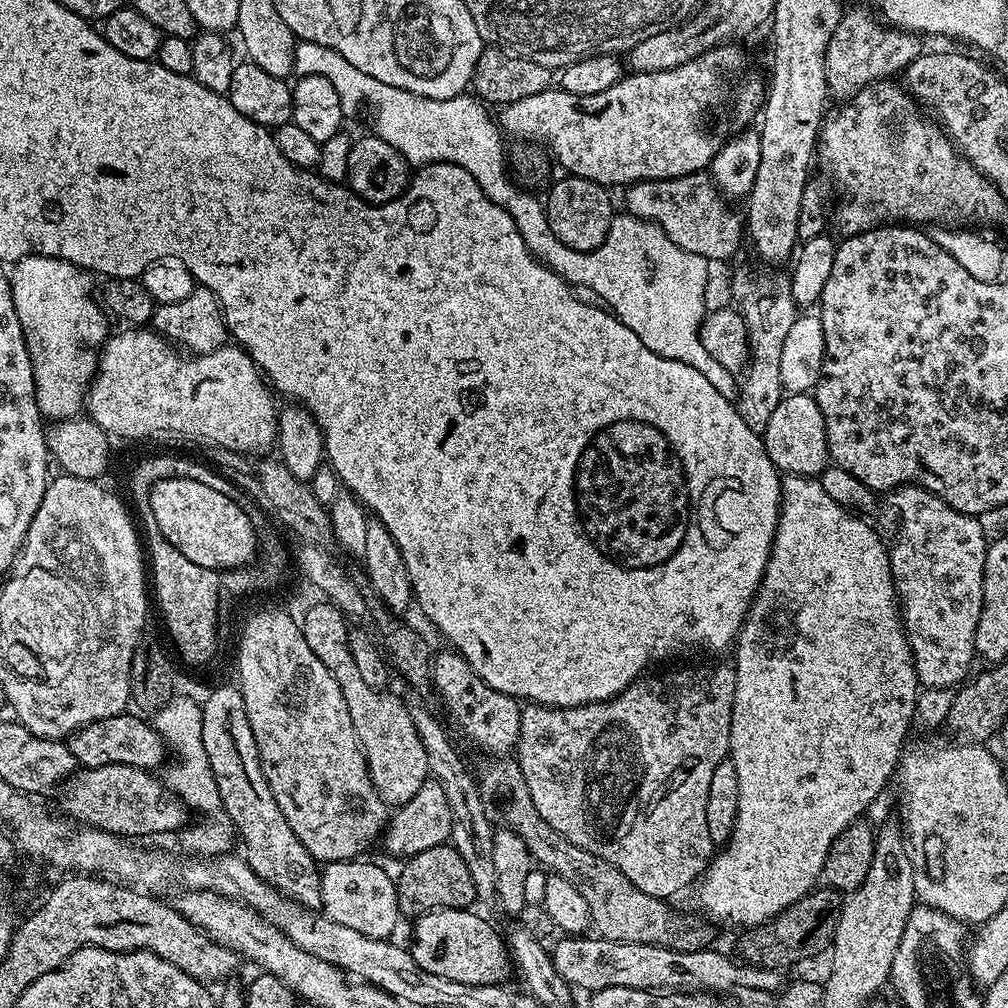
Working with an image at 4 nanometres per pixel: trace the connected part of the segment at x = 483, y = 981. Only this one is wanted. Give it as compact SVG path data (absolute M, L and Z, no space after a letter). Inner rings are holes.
M433 908L415 917L410 951L414 962L430 974L466 982L470 986L504 984L507 981L510 952L505 939L488 920L468 908Z

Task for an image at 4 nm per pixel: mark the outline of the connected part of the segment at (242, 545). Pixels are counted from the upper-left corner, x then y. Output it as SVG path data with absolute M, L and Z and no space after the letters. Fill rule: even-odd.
M168 477L153 486L146 508L152 511L149 512L150 518L158 524L158 530L168 539L170 546L174 546L187 560L198 566L213 570L241 568L251 565L257 555L256 534L250 518L226 494L213 487L188 478Z

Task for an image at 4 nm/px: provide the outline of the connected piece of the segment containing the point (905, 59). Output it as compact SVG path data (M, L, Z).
M849 7L840 17L834 34L830 34L830 46L826 46L828 90L835 99L837 96L837 101L847 101L866 85L895 77L895 72L896 75L903 73L908 64L921 55L919 35L893 30L873 16L864 8Z

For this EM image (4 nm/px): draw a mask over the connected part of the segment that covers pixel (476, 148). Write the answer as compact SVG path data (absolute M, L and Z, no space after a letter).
M309 40L297 43L293 66L297 77L322 75L326 78L337 90L345 110L356 108L365 100L376 115L375 135L380 136L382 142L390 142L398 154L408 159L409 165L446 162L470 170L486 198L505 208L510 218L514 218L526 246L541 264L551 272L557 272L568 285L577 289L589 288L594 295L600 296L599 303L623 324L630 326L630 330L642 338L646 350L667 360L694 366L694 370L698 370L698 374L702 374L718 394L729 398L737 395L737 377L726 370L722 362L710 358L706 346L702 346L700 324L706 311L704 295L708 292L710 268L710 262L702 258L702 254L682 250L682 246L670 242L658 224L627 214L613 215L602 246L592 252L574 250L563 244L554 230L550 230L545 205L512 185L508 177L506 148L504 152L504 144L500 141L501 129L493 113L491 116L488 113L491 111L475 95L439 100L407 92L398 86L386 86L378 82L378 78L362 74L358 66L350 66L338 50L318 46L318 42Z

